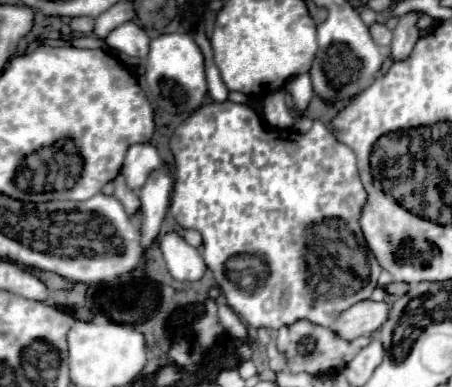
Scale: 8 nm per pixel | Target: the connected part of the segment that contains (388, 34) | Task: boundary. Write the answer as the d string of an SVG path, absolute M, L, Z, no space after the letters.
M374 23L374 25L370 27L370 35L372 35L372 39L374 39L380 47L390 47L390 43L392 43L392 31L390 31L386 25Z

